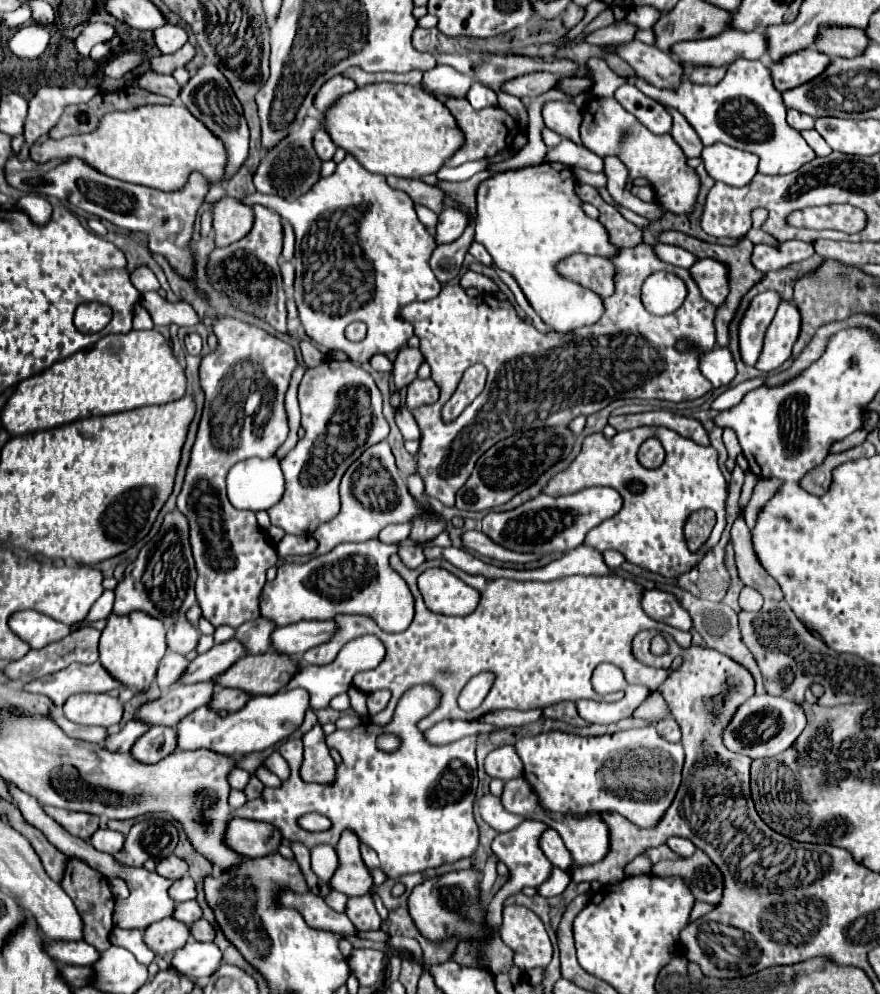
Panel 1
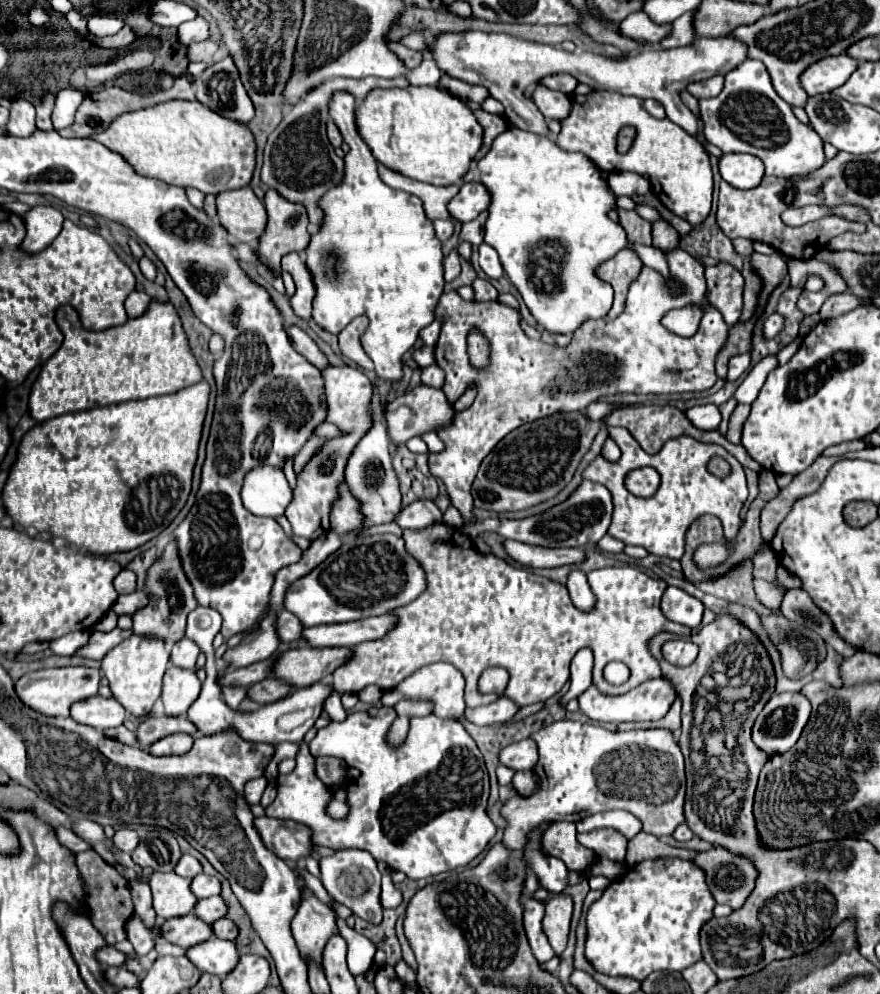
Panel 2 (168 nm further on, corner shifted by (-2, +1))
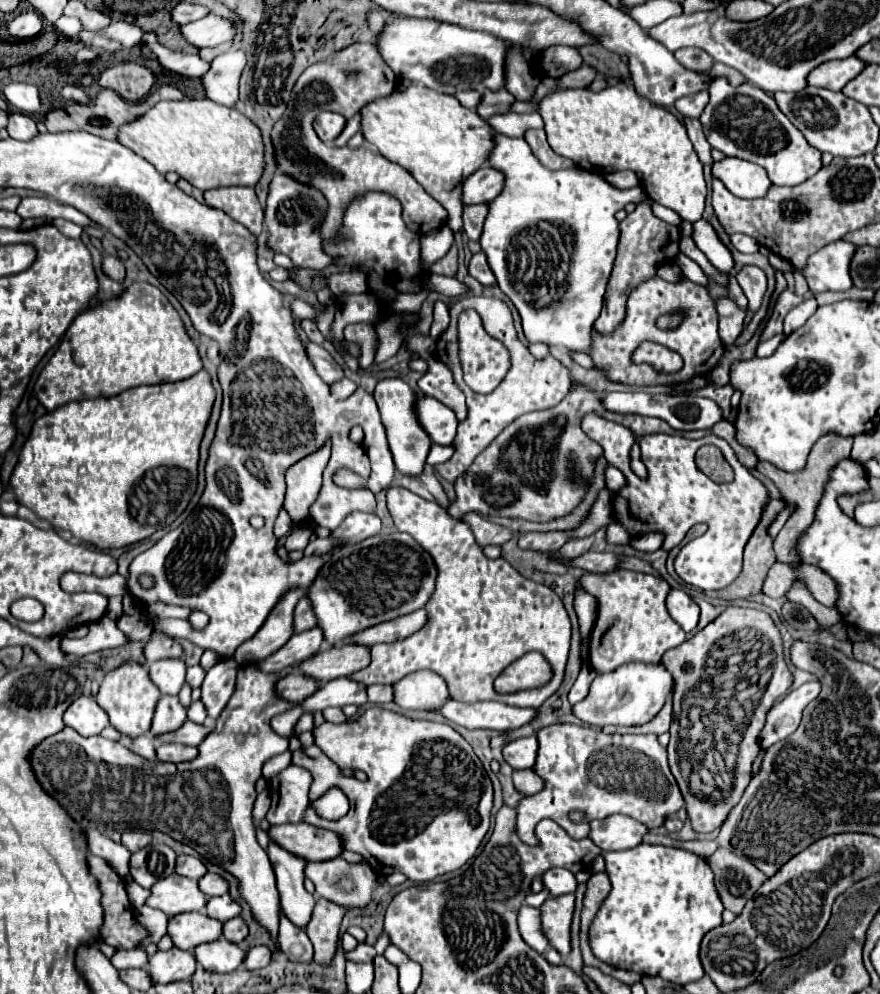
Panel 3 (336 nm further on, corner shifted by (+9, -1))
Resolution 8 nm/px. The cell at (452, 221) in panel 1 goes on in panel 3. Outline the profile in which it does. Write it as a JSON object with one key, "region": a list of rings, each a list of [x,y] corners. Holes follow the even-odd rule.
{"region":[[[481,167],[463,181],[463,205],[489,203],[503,189],[503,175],[491,167]]]}

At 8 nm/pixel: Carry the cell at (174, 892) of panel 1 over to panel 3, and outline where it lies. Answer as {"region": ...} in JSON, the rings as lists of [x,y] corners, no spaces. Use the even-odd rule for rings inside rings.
{"region":[[[207,873],[199,879],[199,889],[207,895],[207,897],[213,897],[213,895],[225,895],[227,893],[227,883],[225,879],[221,879],[219,875],[213,875],[213,873]]]}

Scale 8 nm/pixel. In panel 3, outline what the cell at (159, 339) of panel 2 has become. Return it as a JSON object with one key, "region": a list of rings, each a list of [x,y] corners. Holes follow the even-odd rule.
{"region":[[[133,283],[121,293],[119,299],[103,301],[99,307],[85,311],[85,315],[73,319],[57,351],[39,373],[33,387],[33,397],[37,397],[37,401],[47,411],[55,411],[57,407],[67,405],[71,401],[97,399],[101,395],[113,397],[139,385],[161,385],[161,383],[181,381],[199,373],[201,369],[203,365],[199,353],[193,341],[189,339],[179,313],[173,309],[167,297],[149,283]]]}

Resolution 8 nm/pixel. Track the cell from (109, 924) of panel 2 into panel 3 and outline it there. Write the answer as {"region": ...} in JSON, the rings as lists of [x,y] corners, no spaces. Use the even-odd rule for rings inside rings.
{"region":[[[87,855],[87,865],[89,865],[89,873],[97,879],[99,891],[101,891],[103,925],[99,929],[99,939],[105,941],[107,945],[113,945],[115,949],[131,949],[131,947],[135,947],[145,937],[145,931],[133,919],[133,907],[131,907],[131,903],[127,899],[127,891],[125,891],[123,879],[97,855]]]}

